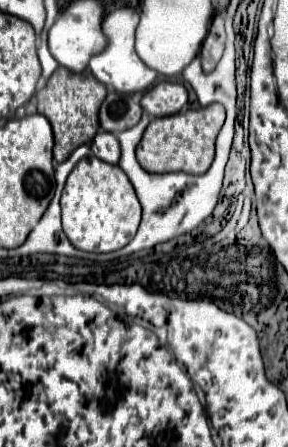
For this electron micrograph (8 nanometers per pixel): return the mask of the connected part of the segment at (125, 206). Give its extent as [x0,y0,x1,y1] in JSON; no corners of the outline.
[62,156,140,252]

